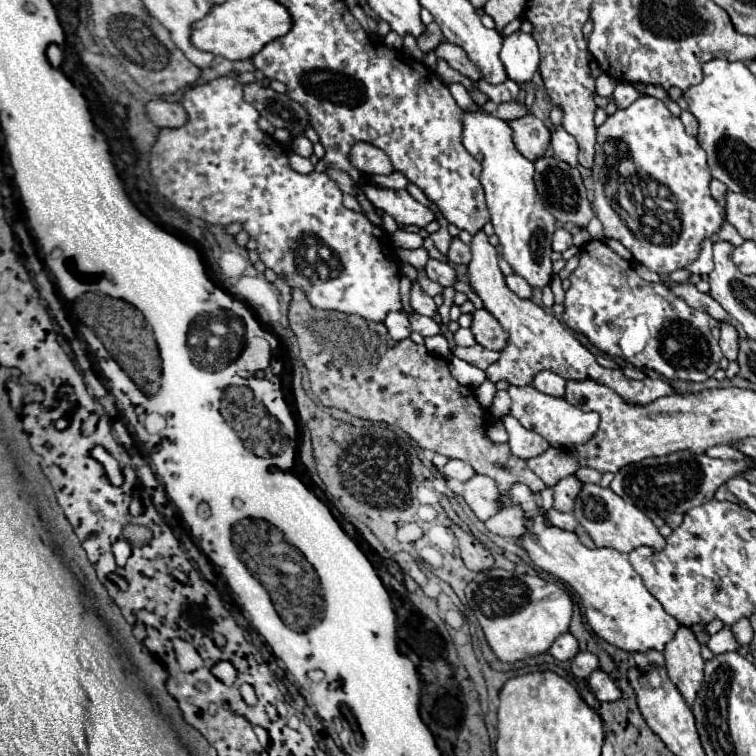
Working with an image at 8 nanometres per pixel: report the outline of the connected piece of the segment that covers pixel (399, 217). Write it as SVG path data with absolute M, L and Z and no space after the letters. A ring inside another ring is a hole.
M365 178L363 182L365 182L363 188L369 202L373 202L373 206L383 210L385 214L393 216L397 224L413 224L417 228L425 228L429 222L437 220L433 210L417 202L407 190L383 190L373 186Z

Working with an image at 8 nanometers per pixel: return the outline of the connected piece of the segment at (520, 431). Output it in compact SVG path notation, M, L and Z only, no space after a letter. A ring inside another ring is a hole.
M505 416L503 424L505 424L507 434L509 434L509 448L515 456L519 456L523 460L529 460L529 458L535 458L535 456L543 454L549 448L545 438L541 438L533 430L523 428L519 424L519 420L515 420L513 416Z

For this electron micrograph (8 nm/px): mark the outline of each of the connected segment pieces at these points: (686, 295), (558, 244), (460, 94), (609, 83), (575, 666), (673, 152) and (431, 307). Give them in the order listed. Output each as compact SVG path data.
M679 284L671 292L677 294L679 298L683 298L691 308L707 312L713 320L717 320L717 322L731 322L731 316L719 306L719 302L715 302L709 294L701 294L695 286L691 286L691 284Z
M559 228L555 234L553 234L553 250L555 252L565 252L567 248L573 246L573 236L567 228Z
M449 84L447 86L449 88L449 92L453 94L453 98L455 98L455 102L465 110L465 106L477 106L471 98L469 98L469 94L467 94L467 90L461 86L461 84Z
M603 72L595 81L596 94L603 97L611 97L617 82L616 79Z
M579 652L571 660L571 670L577 678L589 678L589 674L595 672L597 668L599 668L599 658L593 652Z
M641 96L629 108L607 116L607 120L597 128L593 182L593 208L603 224L605 236L619 240L637 262L661 276L667 276L693 262L699 254L701 238L719 232L725 220L723 210L711 198L711 172L707 166L707 156L697 144L697 138L689 136L683 122L673 116L661 100L651 96Z
M413 282L413 284L411 284L409 302L411 302L411 308L413 308L417 314L421 314L421 316L429 316L429 318L431 318L431 316L437 314L437 306L435 306L433 298L427 296L427 294L421 290L419 282Z

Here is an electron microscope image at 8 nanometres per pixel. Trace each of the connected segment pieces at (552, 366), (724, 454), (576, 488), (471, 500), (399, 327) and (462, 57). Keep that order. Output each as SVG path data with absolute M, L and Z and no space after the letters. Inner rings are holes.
M485 232L473 236L471 254L473 254L473 260L467 270L471 276L471 286L475 288L477 296L483 300L485 308L499 320L503 330L509 334L509 344L501 352L501 358L485 370L487 378L493 384L499 380L507 380L509 384L523 388L523 386L529 386L539 372L549 370L549 372L559 374L565 380L595 380L597 384L603 384L615 390L627 404L633 404L633 406L647 406L661 396L675 394L673 386L661 378L647 376L643 380L631 380L619 368L599 366L595 356L553 314L545 312L535 302L525 302L517 298L505 284L505 276L501 274L499 264L497 264L497 252L489 244Z
M729 445L714 446L706 450L705 452L709 457L721 458L721 459L732 459L732 460L749 460L754 462L753 458L745 456L742 452L731 448Z
M575 474L559 480L557 486L553 488L555 490L555 504L553 504L553 508L561 510L561 512L571 512L575 508L575 500L577 500L581 488L583 488L583 482Z
M475 474L469 482L465 482L463 498L479 520L487 520L503 508L497 482L481 474Z
M397 312L397 314L389 314L389 318L385 318L385 326L389 330L389 336L393 340L405 340L411 336L411 322L407 318L405 312Z
M441 42L441 44L435 48L435 54L437 54L439 58L447 60L447 64L449 64L453 70L461 72L461 74L467 76L469 80L473 80L473 82L483 80L481 68L479 68L475 62L471 62L471 60L467 58L467 54L465 54L459 46L453 46L451 42Z

